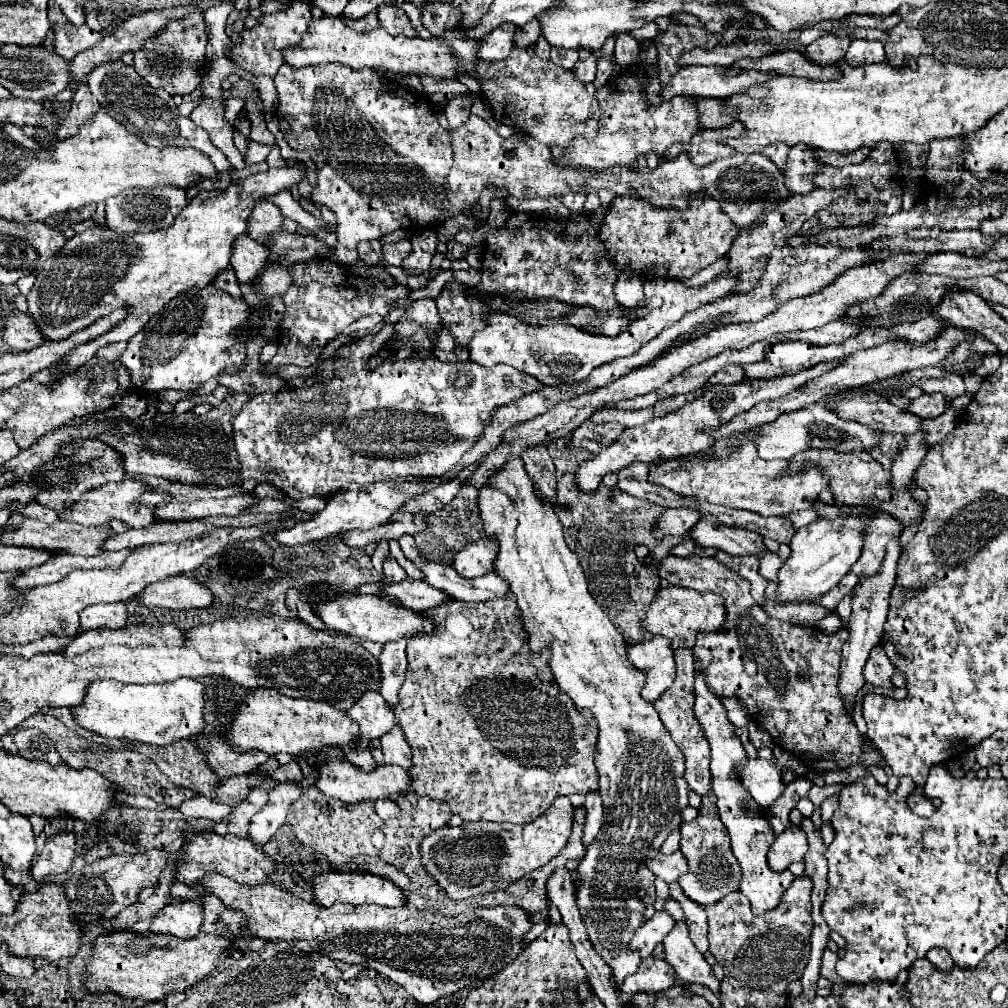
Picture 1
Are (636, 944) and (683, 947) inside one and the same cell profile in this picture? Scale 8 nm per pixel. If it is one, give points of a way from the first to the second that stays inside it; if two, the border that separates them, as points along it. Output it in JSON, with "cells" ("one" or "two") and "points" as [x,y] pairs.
{"cells":"two","points":[[662,945],[664,937],[670,933],[675,925],[672,916],[668,915],[664,910]]}

